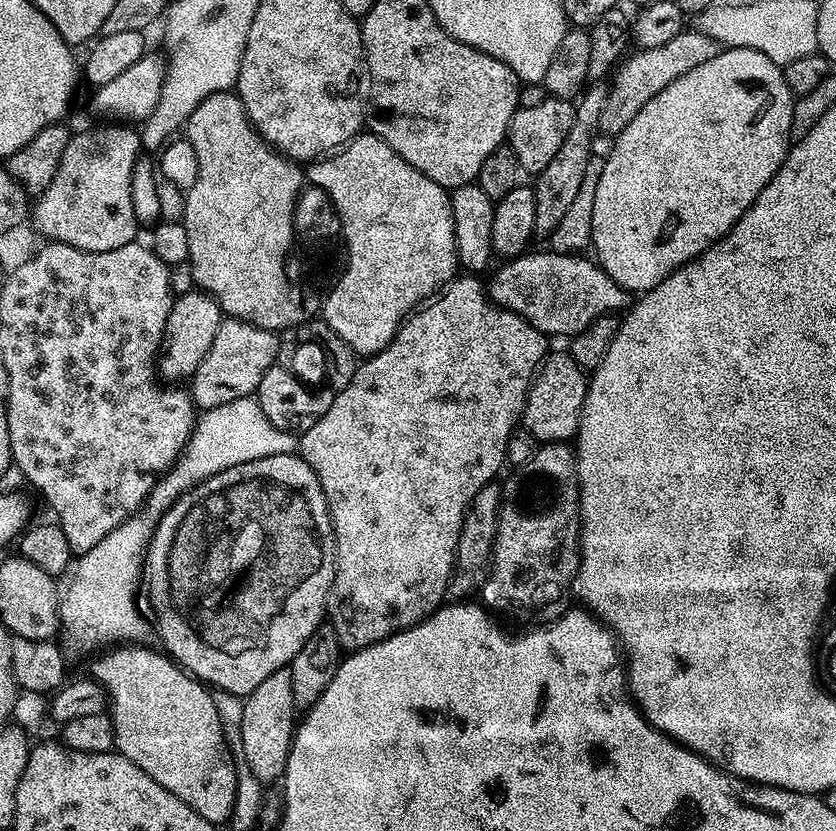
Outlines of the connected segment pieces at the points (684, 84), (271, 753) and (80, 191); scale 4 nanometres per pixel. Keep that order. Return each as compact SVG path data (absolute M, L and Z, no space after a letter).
M725 47L716 58L697 66L682 74L682 78L674 78L666 90L661 90L634 114L630 126L622 130L611 141L612 149L604 156L602 166L602 178L598 178L598 190L594 193L594 222L592 232L620 232L622 238L662 238L664 242L680 242L680 254L688 254L691 260L695 260L706 251L716 240L724 239L724 236L732 231L735 224L739 224L742 214L762 194L762 190L778 174L778 170L788 157L788 150L793 143L792 138L792 105L794 97L790 86L784 77L784 69L781 65L770 62L766 54L749 48Z
M291 667L279 668L270 678L254 686L248 696L243 697L242 710L242 750L244 761L262 782L279 781L284 775L284 767L290 754L292 738L296 734L298 709L294 702L294 682Z
M112 122L108 128L92 128L89 132L80 132L69 139L66 154L62 154L62 162L58 164L58 174L54 174L54 182L39 193L34 204L34 220L40 232L49 241L58 244L69 244L78 250L87 252L105 252L118 250L118 246L126 246L137 239L138 225L134 214L134 203L131 198L131 174L137 159L142 155L140 133L135 127L121 126Z

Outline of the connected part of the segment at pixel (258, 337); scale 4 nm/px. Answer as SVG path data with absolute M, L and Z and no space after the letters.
M221 319L218 334L214 334L214 343L210 350L206 350L206 358L198 362L198 370L190 377L190 395L197 409L226 406L226 402L253 395L258 382L262 382L262 374L276 363L279 344L277 333L267 332L245 320Z

